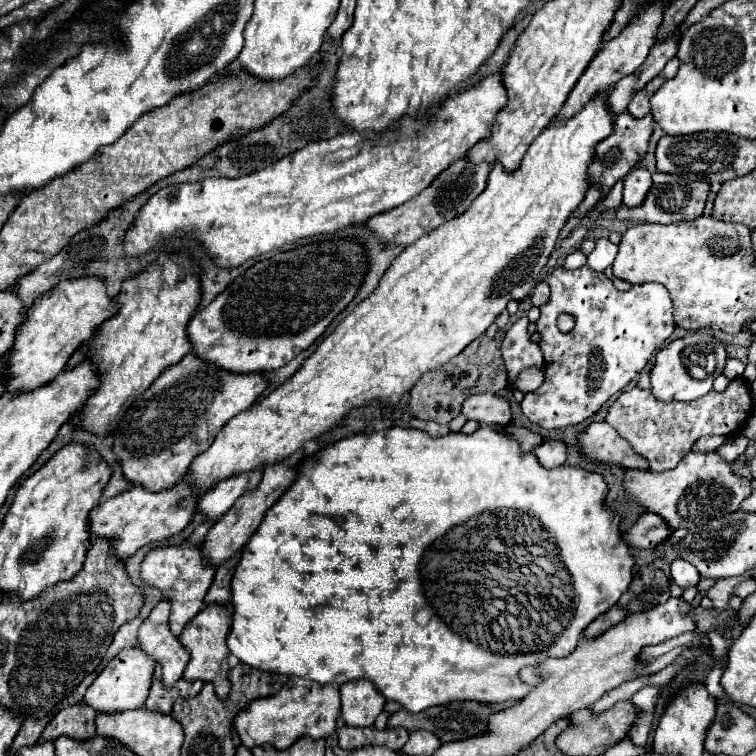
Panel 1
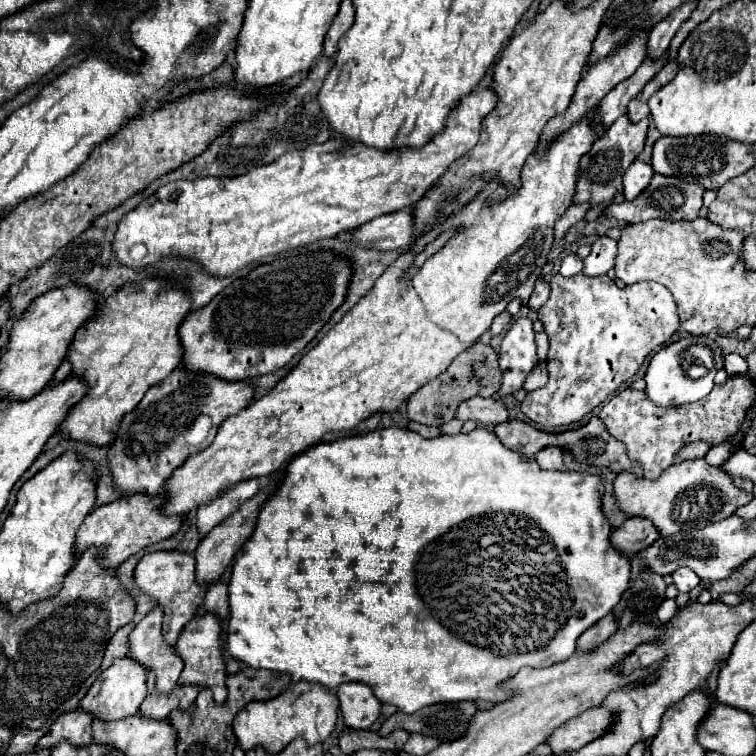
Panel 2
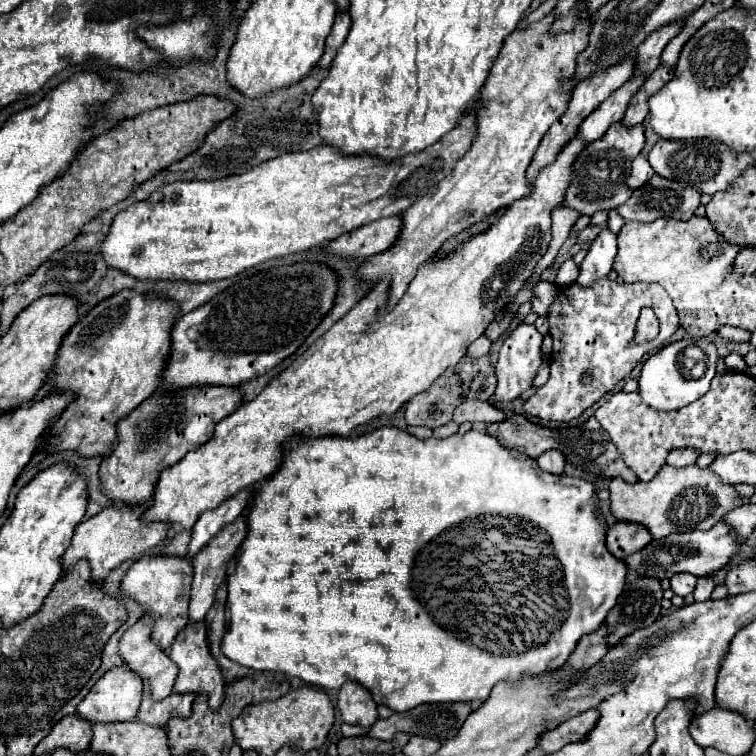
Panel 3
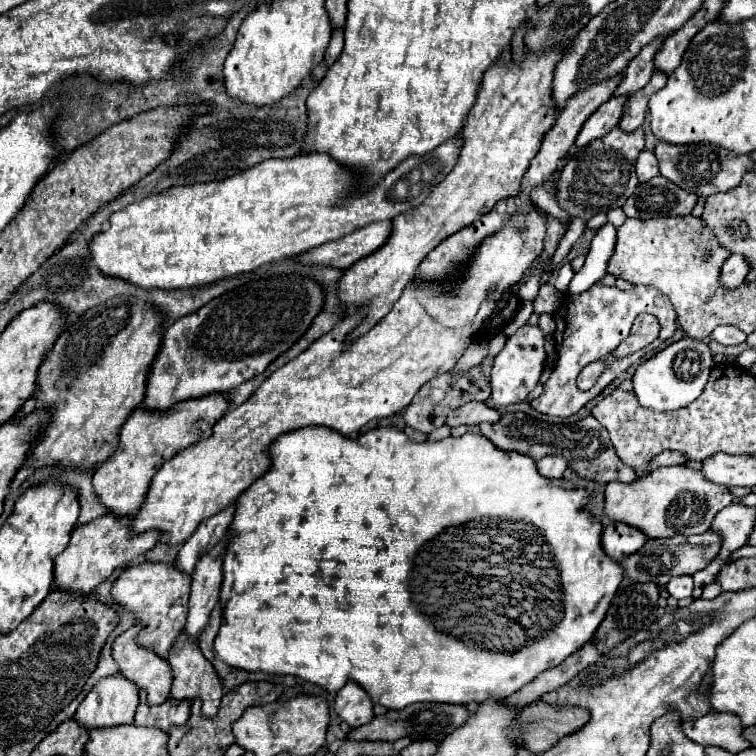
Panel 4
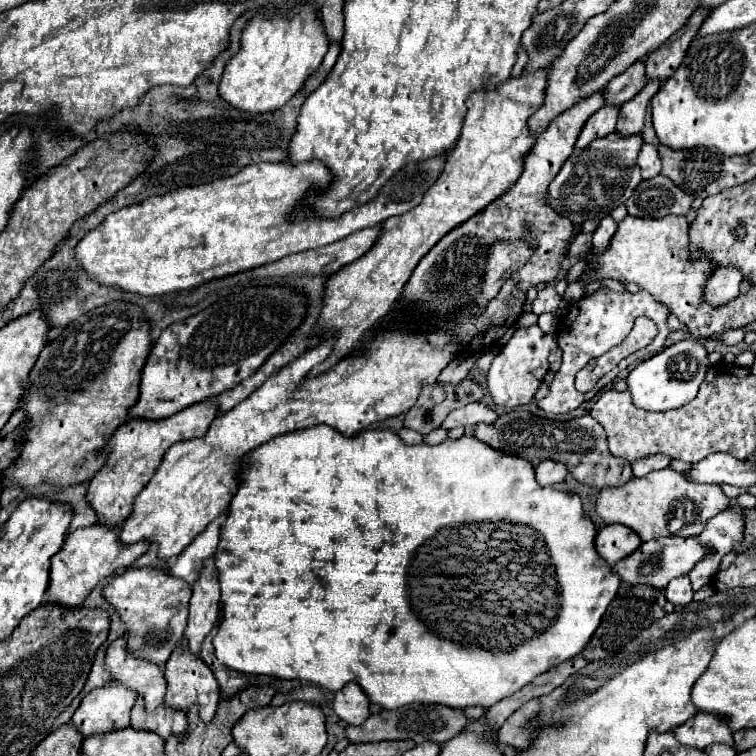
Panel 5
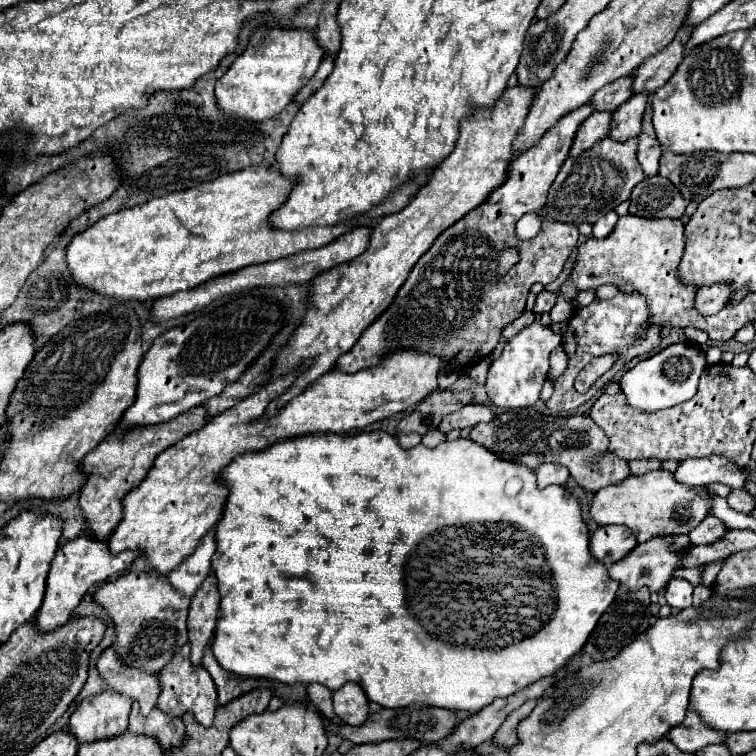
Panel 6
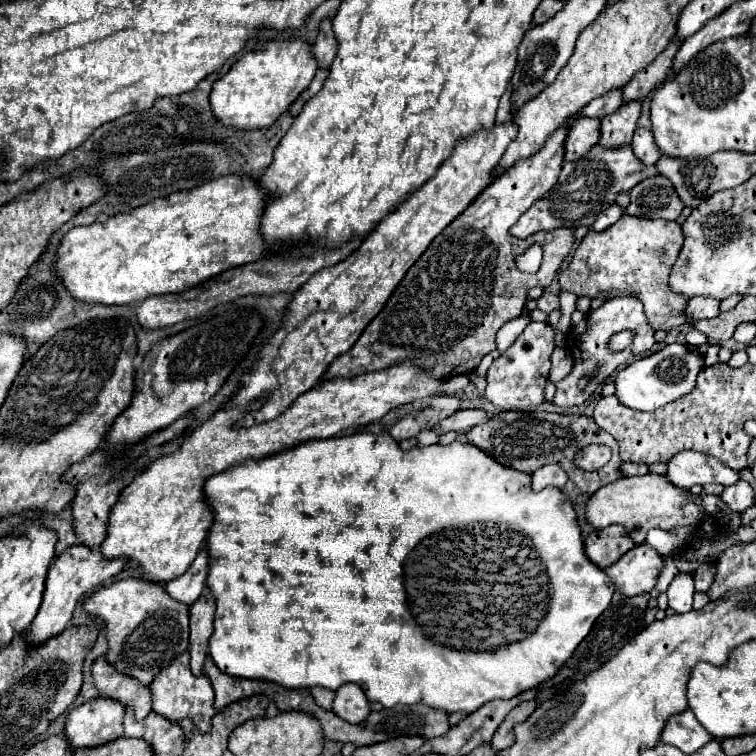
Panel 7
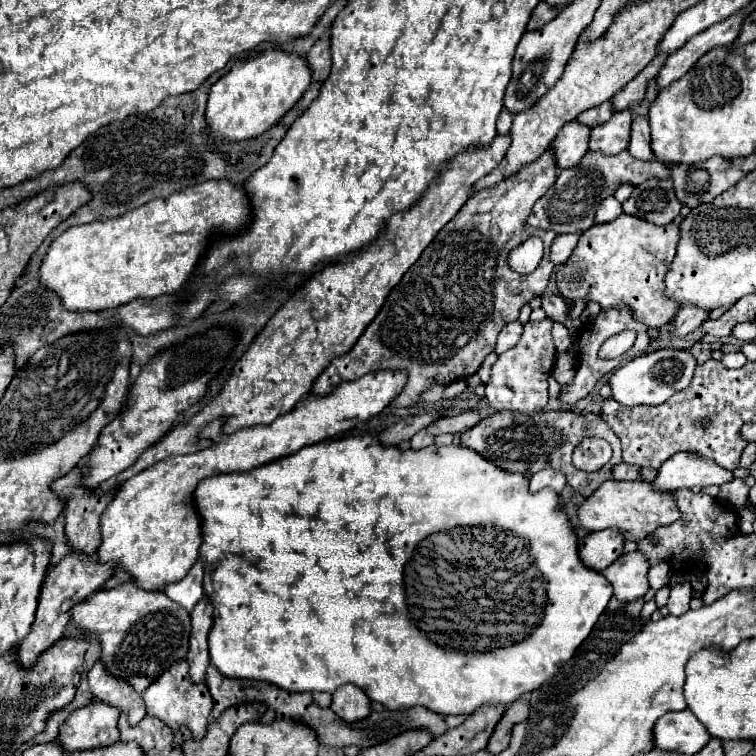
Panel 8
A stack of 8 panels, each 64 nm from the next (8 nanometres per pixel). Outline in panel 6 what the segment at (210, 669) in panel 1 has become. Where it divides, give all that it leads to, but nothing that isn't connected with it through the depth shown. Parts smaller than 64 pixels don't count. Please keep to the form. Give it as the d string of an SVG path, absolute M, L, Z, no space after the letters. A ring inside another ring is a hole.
M186 644L186 648L180 648L180 652L170 660L170 664L166 664L160 670L160 686L162 686L162 692L158 698L160 710L164 710L166 714L172 714L172 716L184 716L186 712L192 712L200 724L204 724L204 726L212 724L214 712L218 708L216 686L204 666L192 666L188 644Z

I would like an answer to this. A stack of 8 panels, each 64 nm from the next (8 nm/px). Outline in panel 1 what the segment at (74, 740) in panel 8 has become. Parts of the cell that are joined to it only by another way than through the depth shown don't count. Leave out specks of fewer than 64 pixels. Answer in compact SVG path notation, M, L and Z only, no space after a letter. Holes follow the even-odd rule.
M138 646L126 648L124 652L116 654L98 674L98 678L90 684L84 696L84 704L92 706L96 712L122 712L142 708L152 686L154 666L156 662L150 656L144 656L144 652Z

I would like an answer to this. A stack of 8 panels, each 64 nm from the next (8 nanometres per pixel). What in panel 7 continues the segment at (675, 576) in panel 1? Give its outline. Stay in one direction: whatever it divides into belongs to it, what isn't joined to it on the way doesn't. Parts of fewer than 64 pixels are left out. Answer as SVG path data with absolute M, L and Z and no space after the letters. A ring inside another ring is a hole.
M678 574L670 588L666 590L668 594L668 606L674 612L680 610L692 610L692 594L694 594L694 580L690 574Z

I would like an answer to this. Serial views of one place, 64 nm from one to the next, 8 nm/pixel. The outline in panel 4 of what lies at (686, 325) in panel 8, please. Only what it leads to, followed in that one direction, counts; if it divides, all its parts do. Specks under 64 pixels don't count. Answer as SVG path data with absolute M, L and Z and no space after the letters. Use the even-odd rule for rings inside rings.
M730 256L728 262L722 266L722 274L720 274L720 284L724 284L726 288L736 288L736 284L740 286L748 272L752 268L748 268L748 260L744 260L742 256Z

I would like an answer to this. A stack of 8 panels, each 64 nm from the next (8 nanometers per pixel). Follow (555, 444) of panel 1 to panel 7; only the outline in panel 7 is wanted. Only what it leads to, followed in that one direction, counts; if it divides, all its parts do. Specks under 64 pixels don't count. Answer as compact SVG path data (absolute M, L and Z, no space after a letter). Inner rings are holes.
M548 464L548 466L544 466L532 474L532 488L534 490L542 490L550 484L556 488L564 488L566 482L568 482L568 474L556 464Z

